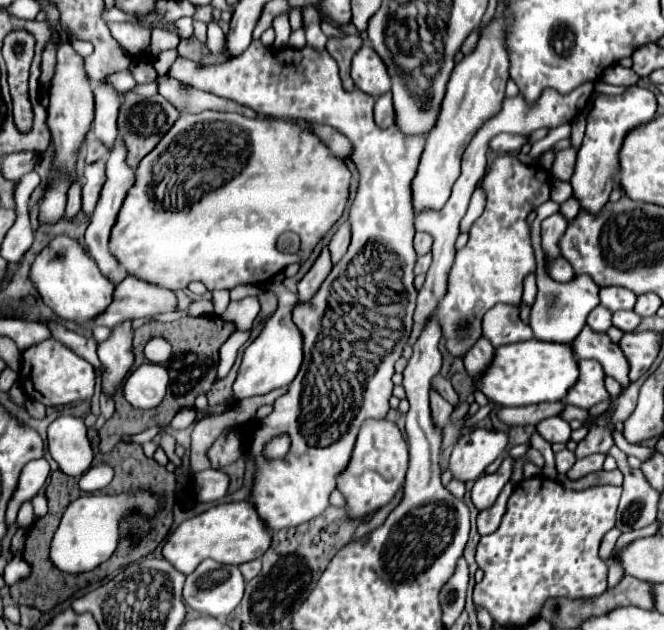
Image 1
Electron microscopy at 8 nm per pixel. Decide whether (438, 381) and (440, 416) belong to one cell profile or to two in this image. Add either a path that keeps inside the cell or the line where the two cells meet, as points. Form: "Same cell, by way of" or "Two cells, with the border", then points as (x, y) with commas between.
Two cells, with the border (432, 387), (436, 388), (438, 390), (438, 393), (440, 393), (440, 395), (444, 399), (446, 399), (446, 401), (453, 408)

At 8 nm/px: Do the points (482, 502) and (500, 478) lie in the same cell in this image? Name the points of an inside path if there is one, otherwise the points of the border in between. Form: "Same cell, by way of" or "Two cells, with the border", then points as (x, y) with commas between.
Same cell, by way of (491, 489)

